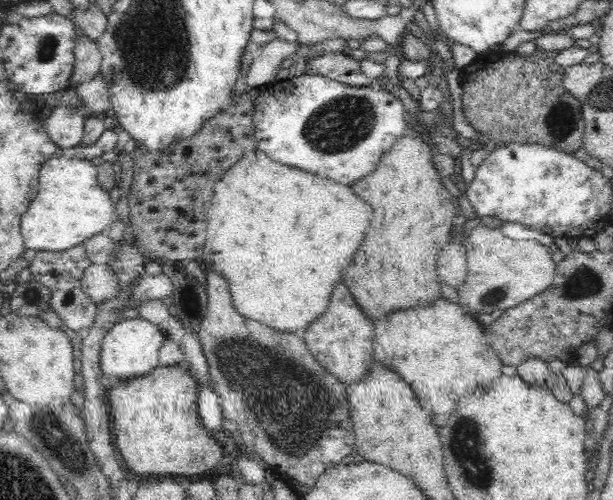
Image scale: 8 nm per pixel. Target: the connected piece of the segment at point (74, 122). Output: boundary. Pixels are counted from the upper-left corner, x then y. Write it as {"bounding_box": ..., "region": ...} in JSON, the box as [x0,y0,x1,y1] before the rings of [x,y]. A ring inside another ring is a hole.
{"bounding_box":[43,105,85,148],"region":[[[52,105],[43,123],[50,140],[62,148],[72,148],[82,140],[85,117],[70,105]]]}

